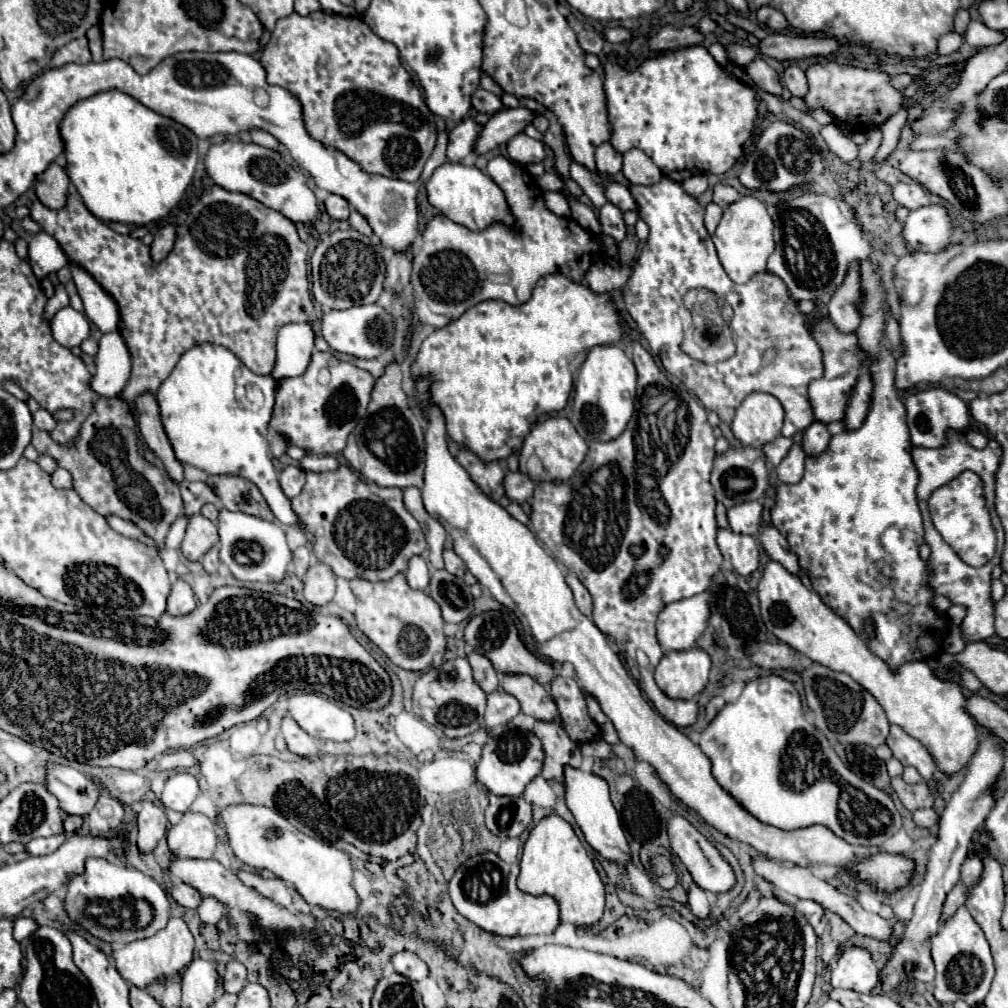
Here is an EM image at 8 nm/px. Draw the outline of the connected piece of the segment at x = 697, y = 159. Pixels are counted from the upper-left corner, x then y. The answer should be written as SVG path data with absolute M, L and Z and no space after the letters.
M690 46L652 56L634 72L616 66L612 58L608 58L604 74L608 116L614 126L610 144L614 144L620 154L638 148L646 152L668 178L672 178L674 170L690 174L724 174L742 156L742 146L750 138L754 120L758 116L756 92L744 86L742 80L724 74L704 46Z

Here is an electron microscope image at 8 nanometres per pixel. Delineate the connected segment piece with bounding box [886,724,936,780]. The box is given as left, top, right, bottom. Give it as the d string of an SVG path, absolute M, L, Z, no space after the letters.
M890 726L890 734L886 738L886 744L890 746L894 758L902 762L902 766L914 766L924 780L932 780L936 772L934 758L928 754L928 750L912 736L908 736L900 726Z

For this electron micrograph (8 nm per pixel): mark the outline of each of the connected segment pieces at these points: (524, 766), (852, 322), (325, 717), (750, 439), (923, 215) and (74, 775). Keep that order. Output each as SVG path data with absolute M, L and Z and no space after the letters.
M506 728L500 734L488 738L476 768L476 776L478 782L484 784L496 796L522 796L526 784L540 774L542 762L544 762L542 742L534 732L524 732L520 728Z
M854 266L844 284L832 294L830 304L828 304L828 318L832 320L832 324L844 332L844 334L852 334L858 324L860 324L860 314L858 314L858 304L860 304L860 274L858 274L858 266Z
M318 694L290 696L290 716L314 738L346 742L356 736L352 714Z
M752 392L738 406L732 420L732 432L742 446L762 448L780 436L782 420L784 408L774 396L766 392Z
M944 206L912 210L902 226L902 238L912 252L942 252L952 234L950 216Z
M50 764L46 786L60 800L60 808L72 816L88 816L100 796L100 786L92 778L68 766Z

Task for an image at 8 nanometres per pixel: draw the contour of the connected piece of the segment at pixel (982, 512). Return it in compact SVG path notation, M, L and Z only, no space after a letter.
M962 472L952 482L938 488L930 496L928 504L930 504L930 514L932 514L932 522L936 530L968 566L980 568L994 556L996 534L994 534L990 514L986 508L982 482L974 472Z

